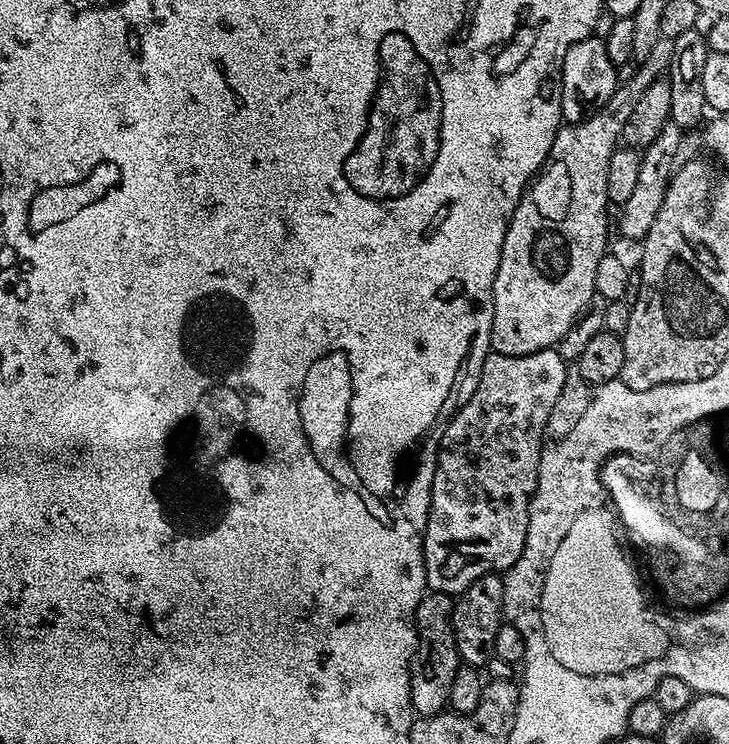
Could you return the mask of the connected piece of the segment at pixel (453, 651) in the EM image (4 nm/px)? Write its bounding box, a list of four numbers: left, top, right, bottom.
[408,591,462,717]

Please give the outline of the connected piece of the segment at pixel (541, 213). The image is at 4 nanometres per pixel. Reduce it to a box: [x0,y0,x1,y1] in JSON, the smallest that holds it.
[491,36,674,356]

